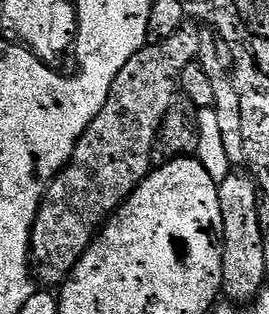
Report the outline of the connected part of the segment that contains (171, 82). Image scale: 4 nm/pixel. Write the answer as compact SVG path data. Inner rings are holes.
M186 22L178 34L145 44L118 70L106 106L90 122L67 166L44 192L44 201L32 227L30 253L30 267L41 285L59 286L67 280L108 217L152 171L156 135L166 110L170 110L180 92L182 70L197 63L200 34L199 27Z

